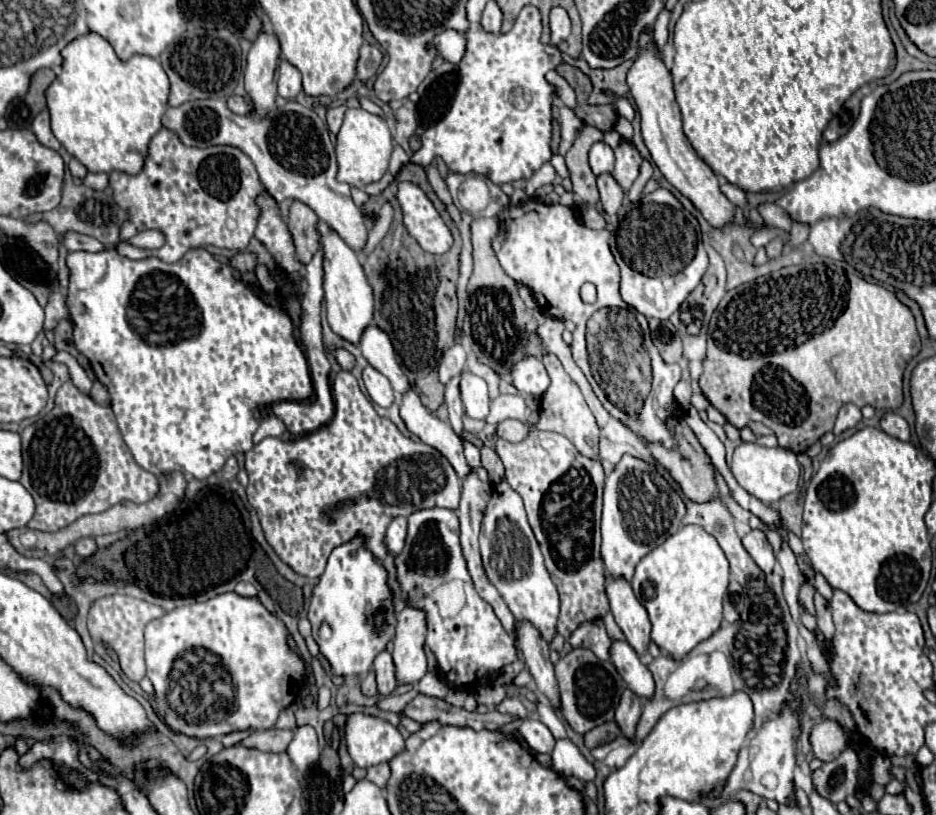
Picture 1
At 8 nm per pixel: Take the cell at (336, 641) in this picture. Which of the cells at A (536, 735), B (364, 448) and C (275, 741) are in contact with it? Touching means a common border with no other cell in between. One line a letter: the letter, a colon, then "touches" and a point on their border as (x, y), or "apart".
A: apart
B: touches (345, 543)
C: apart

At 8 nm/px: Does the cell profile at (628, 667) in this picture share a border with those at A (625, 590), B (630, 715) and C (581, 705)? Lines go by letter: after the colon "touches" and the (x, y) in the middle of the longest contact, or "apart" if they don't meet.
A: touches (632, 648)
B: touches (634, 692)
C: touches (618, 672)

